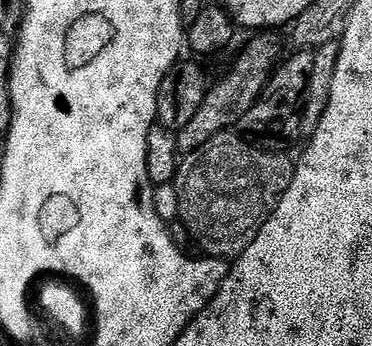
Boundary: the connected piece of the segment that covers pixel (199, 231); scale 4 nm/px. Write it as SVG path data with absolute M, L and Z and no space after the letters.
M225 133L222 135L215 135L210 141L206 141L206 145L202 145L202 149L194 149L194 153L183 156L179 160L176 168L176 177L174 180L174 188L176 187L176 207L180 210L180 219L184 222L186 230L192 234L192 239L201 247L205 256L213 259L223 259L225 261L235 260L237 255L240 255L250 245L250 241L254 241L254 237L262 229L262 225L271 215L273 207L282 196L286 193L286 189L292 180L292 172L294 170L293 160L287 159L284 155L276 155L280 153L273 153L268 149L261 149L248 142L247 139L241 137L236 133Z

